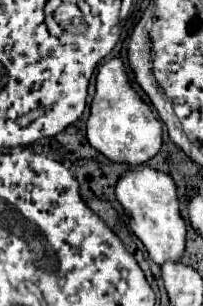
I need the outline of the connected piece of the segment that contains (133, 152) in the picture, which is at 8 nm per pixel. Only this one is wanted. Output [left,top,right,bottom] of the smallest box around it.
[86,56,162,164]

